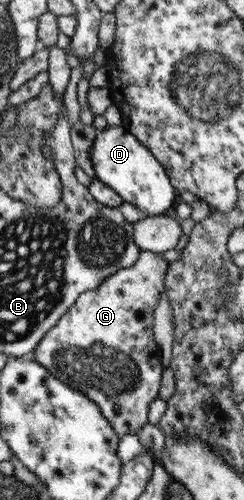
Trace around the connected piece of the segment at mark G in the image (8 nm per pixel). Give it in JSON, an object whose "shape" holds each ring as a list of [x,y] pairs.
{"shape":[[[142,251],[138,261],[130,268],[118,270],[116,274],[112,274],[110,278],[106,278],[106,280],[102,282],[102,285],[98,286],[96,290],[90,290],[80,294],[76,302],[67,310],[66,314],[62,315],[58,319],[58,322],[38,341],[38,346],[36,346],[34,351],[34,361],[36,361],[36,363],[40,363],[42,367],[46,368],[46,370],[50,372],[50,374],[53,374],[60,382],[64,382],[70,386],[70,388],[85,394],[99,406],[102,414],[108,419],[108,422],[112,425],[112,428],[114,428],[115,433],[120,439],[129,434],[137,435],[143,429],[143,426],[147,425],[150,403],[158,397],[158,390],[160,390],[163,367],[162,362],[160,362],[160,350],[153,335],[153,310],[157,307],[160,296],[162,296],[162,292],[164,292],[164,276],[166,276],[166,272],[168,272],[169,265],[170,262],[163,260],[161,254]]]}

